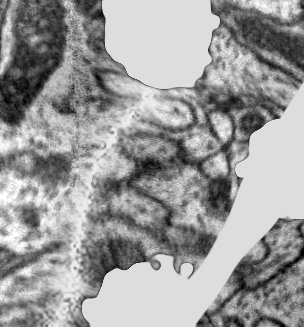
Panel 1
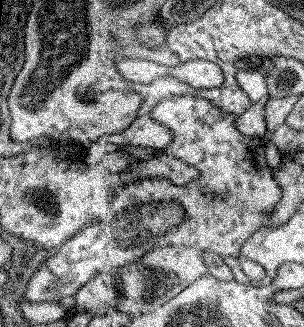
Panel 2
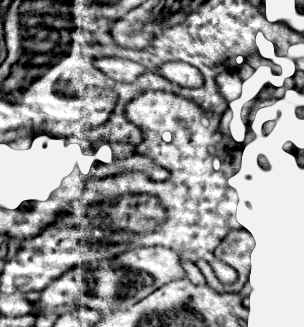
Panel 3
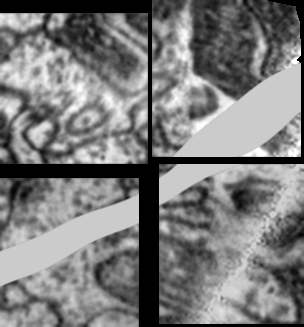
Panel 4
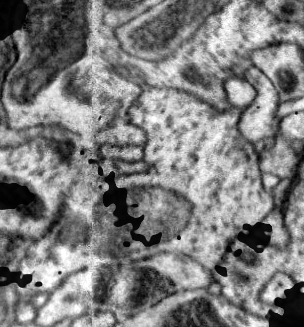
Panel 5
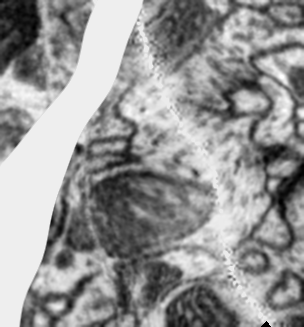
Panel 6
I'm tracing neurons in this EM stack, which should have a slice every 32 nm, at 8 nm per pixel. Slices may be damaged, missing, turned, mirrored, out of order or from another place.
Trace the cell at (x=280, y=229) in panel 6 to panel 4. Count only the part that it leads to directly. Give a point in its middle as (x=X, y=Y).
(x=14, y=297)

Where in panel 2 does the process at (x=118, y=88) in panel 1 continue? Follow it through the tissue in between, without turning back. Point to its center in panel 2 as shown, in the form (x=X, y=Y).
(x=136, y=71)

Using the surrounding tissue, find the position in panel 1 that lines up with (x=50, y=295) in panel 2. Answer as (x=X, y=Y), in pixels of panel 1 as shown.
(x=10, y=297)

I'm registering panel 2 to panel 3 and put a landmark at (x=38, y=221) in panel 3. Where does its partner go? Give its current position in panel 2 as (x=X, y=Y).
(x=64, y=226)

